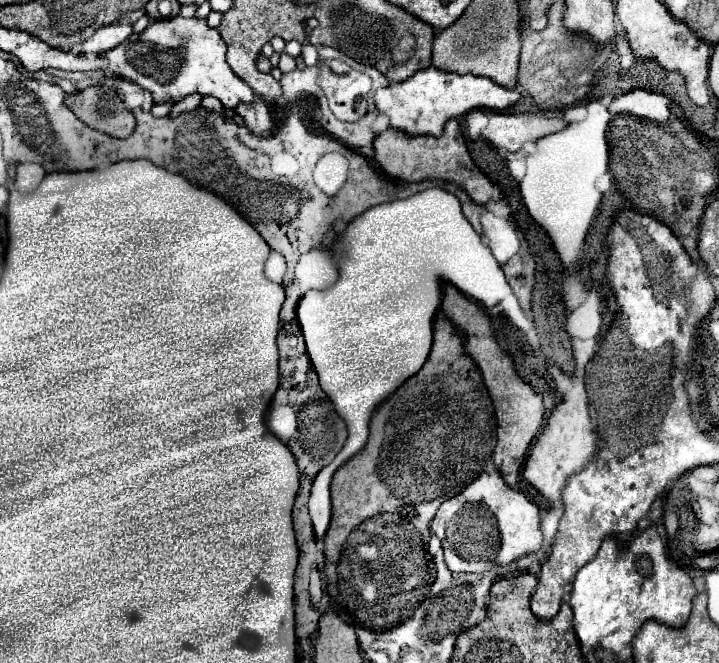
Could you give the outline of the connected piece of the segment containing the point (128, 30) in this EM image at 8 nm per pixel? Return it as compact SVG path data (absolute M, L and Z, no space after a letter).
M106 24L104 28L98 28L88 40L82 42L82 52L106 52L108 48L114 48L122 44L132 34L132 24Z

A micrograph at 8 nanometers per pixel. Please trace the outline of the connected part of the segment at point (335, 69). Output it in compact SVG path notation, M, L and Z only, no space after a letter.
M320 60L318 84L324 88L332 114L342 122L356 122L366 114L370 76L340 60Z

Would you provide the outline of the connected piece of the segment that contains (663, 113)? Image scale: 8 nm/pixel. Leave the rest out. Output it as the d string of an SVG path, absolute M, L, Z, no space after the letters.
M634 90L622 96L616 96L608 104L610 112L628 112L638 118L644 118L654 124L666 124L670 120L670 110L668 110L668 98L662 94L646 92L646 90Z

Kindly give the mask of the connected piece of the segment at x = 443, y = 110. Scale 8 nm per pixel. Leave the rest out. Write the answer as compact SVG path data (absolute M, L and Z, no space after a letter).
M434 66L414 72L404 82L390 84L386 88L376 90L376 108L384 112L390 120L392 128L398 128L406 134L432 134L440 136L446 120L454 116L464 116L476 108L490 108L490 110L506 110L520 100L520 92L504 88L490 78L474 76L474 74L456 74L444 72Z

